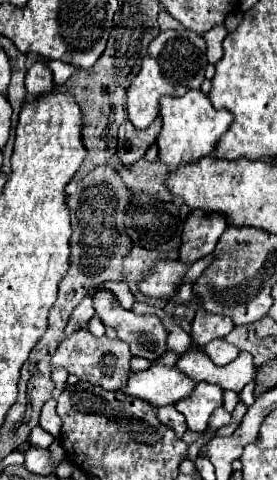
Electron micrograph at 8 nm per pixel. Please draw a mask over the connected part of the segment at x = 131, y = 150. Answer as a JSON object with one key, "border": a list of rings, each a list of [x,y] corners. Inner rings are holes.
{"border":[[[161,116],[153,120],[153,124],[145,130],[137,130],[129,120],[125,120],[119,128],[119,144],[117,144],[117,154],[125,166],[141,160],[151,144],[155,144],[159,130],[163,126]]]}

